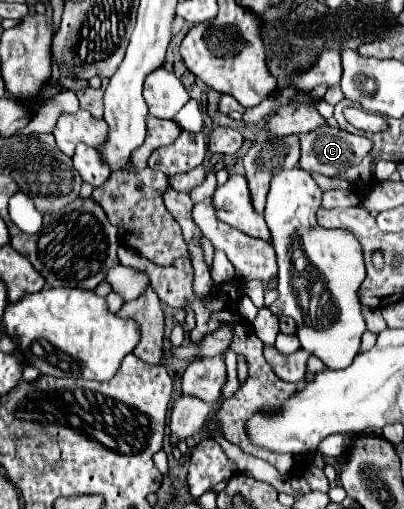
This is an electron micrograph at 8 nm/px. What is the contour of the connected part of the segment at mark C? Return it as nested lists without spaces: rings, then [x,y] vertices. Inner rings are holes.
[[[320,126],[314,132],[302,134],[300,146],[302,146],[302,156],[300,156],[298,166],[310,174],[318,172],[322,176],[338,176],[338,174],[346,172],[350,166],[358,166],[360,160],[372,150],[372,142],[368,138],[348,134],[348,132],[344,132],[340,128],[332,128],[332,126]]]

